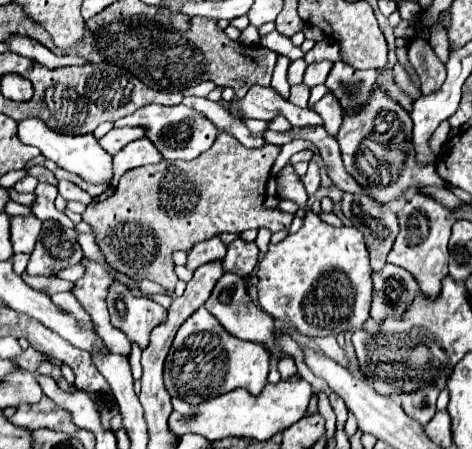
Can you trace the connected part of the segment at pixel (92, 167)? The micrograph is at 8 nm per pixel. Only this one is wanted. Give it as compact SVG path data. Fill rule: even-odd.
M28 119L28 121L18 123L18 137L28 145L38 147L46 155L46 159L52 159L54 163L58 163L58 167L80 175L88 183L94 183L94 185L104 185L104 183L110 185L112 183L112 177L114 177L112 155L108 155L100 147L100 143L96 141L96 137L92 133L88 133L88 135L60 135L60 133L48 129L44 125L44 121Z

